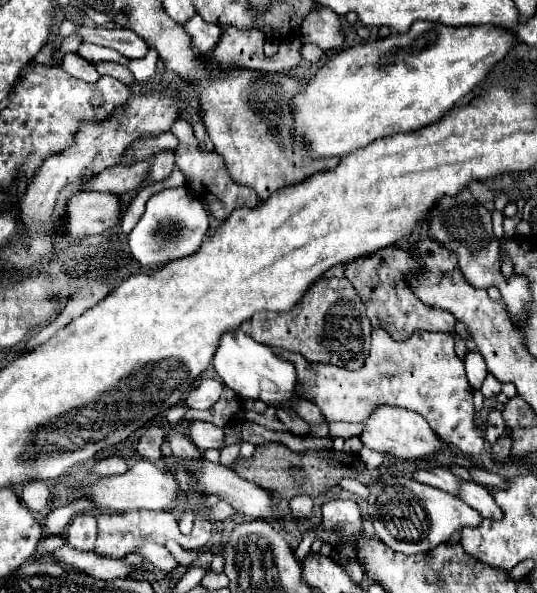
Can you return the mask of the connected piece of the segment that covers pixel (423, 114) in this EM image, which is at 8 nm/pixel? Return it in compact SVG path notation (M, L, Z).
M433 21L413 23L409 33L395 33L379 41L343 49L325 63L313 79L309 79L303 91L293 99L295 107L295 135L309 141L309 151L313 157L345 157L355 149L363 149L379 137L407 133L421 129L429 123L441 119L455 103L473 91L473 87L487 77L495 63L507 57L515 47L517 37L513 31L493 25L465 25L447 27Z

